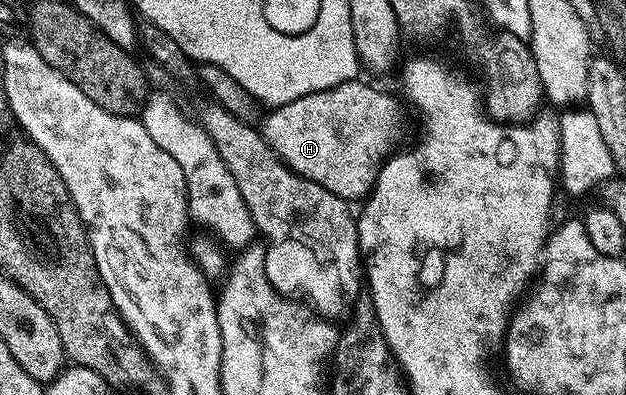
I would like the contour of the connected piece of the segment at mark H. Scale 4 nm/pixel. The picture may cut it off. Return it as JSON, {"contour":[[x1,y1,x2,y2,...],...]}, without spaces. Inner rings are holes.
{"contour":[[355,79,340,83,328,91,307,94,297,101,271,108,262,123,259,122,258,125,263,141,296,175,322,185,324,189,349,203,354,203,356,199,360,201,367,198,372,191,381,165,393,150,392,137,396,121,396,105,393,99,361,81]]}

